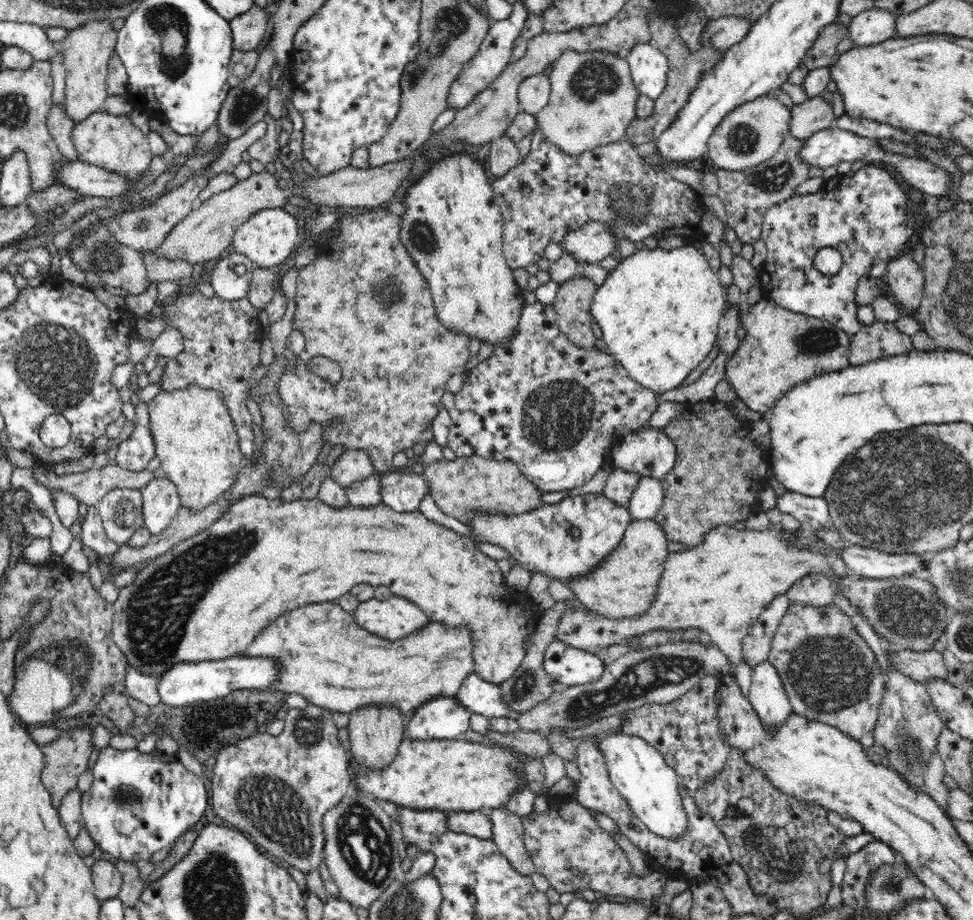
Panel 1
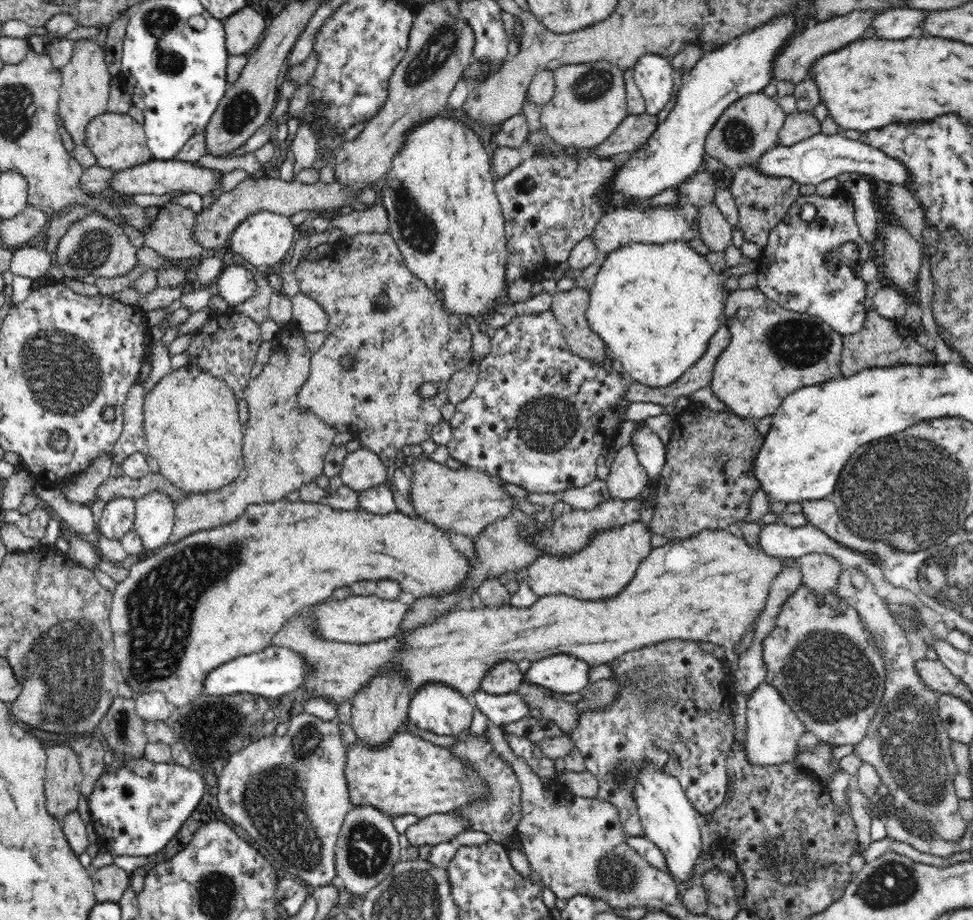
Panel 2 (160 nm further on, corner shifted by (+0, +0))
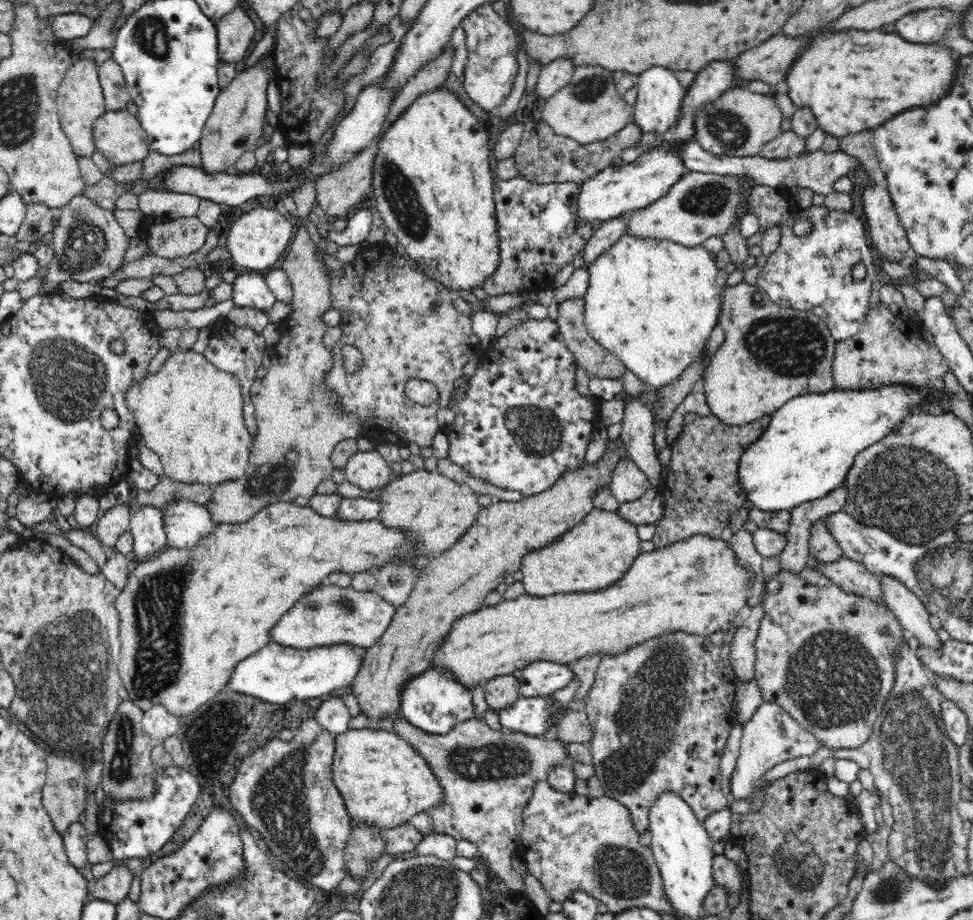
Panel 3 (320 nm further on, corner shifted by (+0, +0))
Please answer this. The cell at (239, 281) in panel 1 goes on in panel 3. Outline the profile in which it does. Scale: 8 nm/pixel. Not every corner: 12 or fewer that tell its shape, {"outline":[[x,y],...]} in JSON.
{"outline":[[262,275],[233,283],[235,306],[269,316],[277,298]]}

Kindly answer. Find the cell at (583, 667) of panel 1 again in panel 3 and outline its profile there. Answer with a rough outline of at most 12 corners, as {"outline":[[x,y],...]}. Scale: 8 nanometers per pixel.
{"outline":[[565,663],[528,664],[521,696],[547,697],[573,682]]}

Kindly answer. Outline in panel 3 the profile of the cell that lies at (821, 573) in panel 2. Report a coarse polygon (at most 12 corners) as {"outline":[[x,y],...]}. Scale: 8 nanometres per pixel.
{"outline":[[825,519],[812,522],[809,554],[834,562],[843,551]]}

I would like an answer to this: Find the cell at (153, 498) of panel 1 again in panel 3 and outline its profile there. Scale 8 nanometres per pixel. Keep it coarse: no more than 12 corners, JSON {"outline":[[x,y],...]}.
{"outline":[[139,506],[130,532],[136,560],[166,547],[162,511]]}

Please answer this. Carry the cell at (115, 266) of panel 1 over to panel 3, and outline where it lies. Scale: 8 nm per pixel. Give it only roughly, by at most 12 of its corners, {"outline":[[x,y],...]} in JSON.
{"outline":[[76,194],[57,211],[36,294],[109,278],[129,242],[114,210]]}

